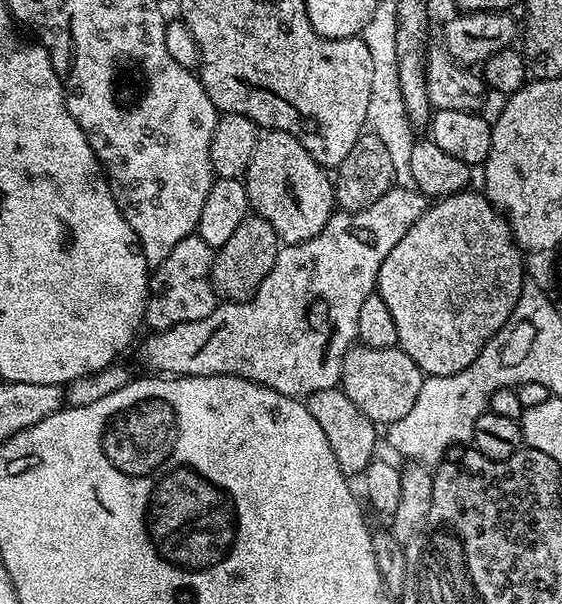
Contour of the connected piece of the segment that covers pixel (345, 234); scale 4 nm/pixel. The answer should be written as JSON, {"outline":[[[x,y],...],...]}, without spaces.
{"outline":[[[395,185],[390,191],[380,197],[380,201],[376,201],[376,205],[370,205],[368,209],[363,211],[355,211],[353,213],[335,213],[331,215],[328,225],[316,237],[312,237],[303,243],[295,243],[286,245],[281,248],[276,257],[276,265],[272,265],[272,273],[268,273],[268,277],[264,277],[264,281],[260,285],[260,289],[254,295],[253,299],[246,300],[245,303],[227,303],[219,302],[215,306],[212,313],[208,313],[208,317],[204,317],[200,321],[192,321],[191,323],[181,323],[175,327],[169,327],[163,331],[155,331],[147,334],[147,339],[142,343],[142,359],[151,367],[151,372],[165,373],[170,377],[189,377],[191,375],[235,375],[241,379],[247,379],[253,383],[259,383],[261,387],[267,387],[273,391],[279,391],[282,395],[291,397],[305,397],[316,393],[320,389],[328,389],[329,387],[338,387],[342,381],[342,358],[347,353],[347,348],[342,347],[342,343],[349,344],[352,339],[352,324],[360,318],[360,309],[364,300],[369,295],[375,294],[378,286],[378,274],[380,273],[380,265],[384,265],[384,257],[388,257],[388,253],[392,253],[392,249],[396,249],[396,245],[400,245],[400,237],[404,237],[404,233],[408,233],[408,229],[412,229],[412,225],[418,218],[426,214],[428,210],[427,196],[413,186],[401,187]]]}

